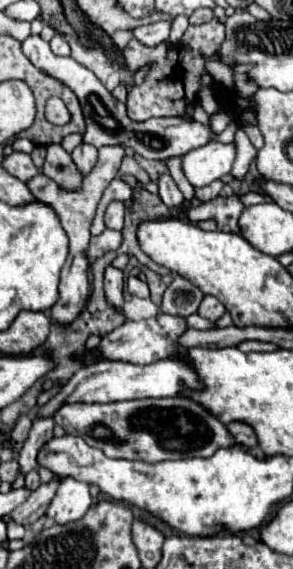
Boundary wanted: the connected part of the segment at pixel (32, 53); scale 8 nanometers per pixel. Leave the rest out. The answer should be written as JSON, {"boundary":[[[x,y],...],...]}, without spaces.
{"boundary":[[[28,36],[22,42],[22,52],[26,54],[26,58],[36,68],[40,68],[42,72],[54,76],[56,80],[64,82],[68,88],[74,90],[74,94],[78,96],[78,100],[82,104],[84,118],[86,118],[86,132],[84,132],[84,140],[82,140],[86,144],[92,144],[96,148],[108,146],[108,144],[126,144],[126,146],[134,148],[136,154],[142,154],[144,158],[168,160],[172,156],[184,156],[188,150],[200,148],[200,146],[208,144],[214,138],[214,132],[212,132],[210,126],[200,124],[196,120],[178,118],[178,116],[170,116],[170,118],[148,118],[144,122],[130,120],[128,114],[126,114],[126,106],[122,102],[118,102],[104,88],[104,84],[94,76],[94,72],[90,72],[82,64],[78,64],[74,58],[56,56],[50,50],[50,44],[44,42],[40,36]]]}

